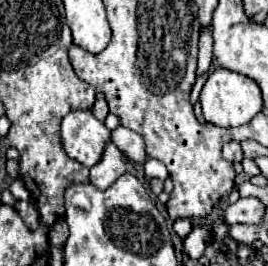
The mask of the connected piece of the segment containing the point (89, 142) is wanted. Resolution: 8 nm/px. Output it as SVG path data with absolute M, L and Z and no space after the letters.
M71 111L61 121L61 143L69 157L93 167L109 141L109 129L93 117L91 111Z

